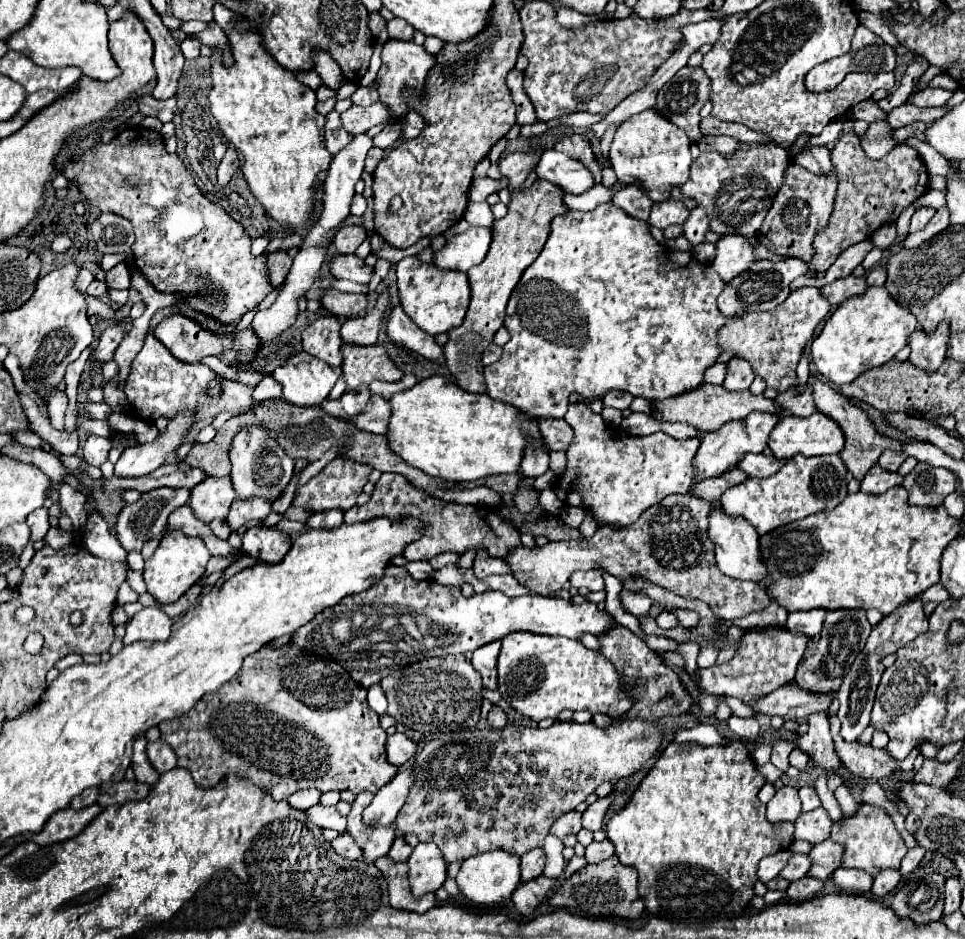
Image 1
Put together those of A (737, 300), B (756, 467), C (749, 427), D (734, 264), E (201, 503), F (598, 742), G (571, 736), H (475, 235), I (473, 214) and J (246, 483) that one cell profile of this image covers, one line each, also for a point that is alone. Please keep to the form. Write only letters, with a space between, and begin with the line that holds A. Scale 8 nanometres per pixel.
A
B
C
D
E
F G
H
I
J

